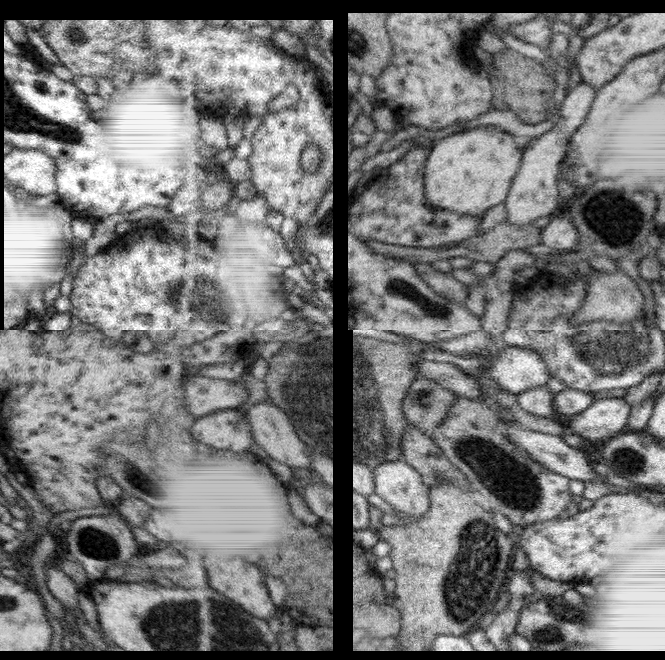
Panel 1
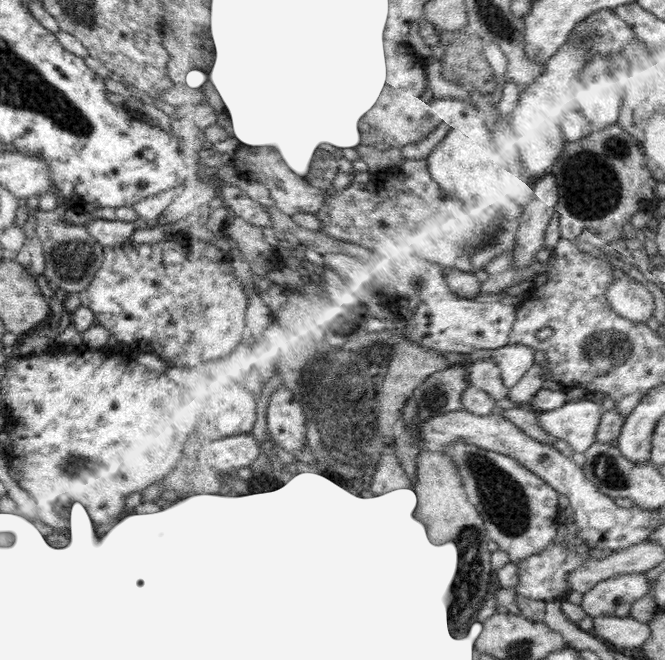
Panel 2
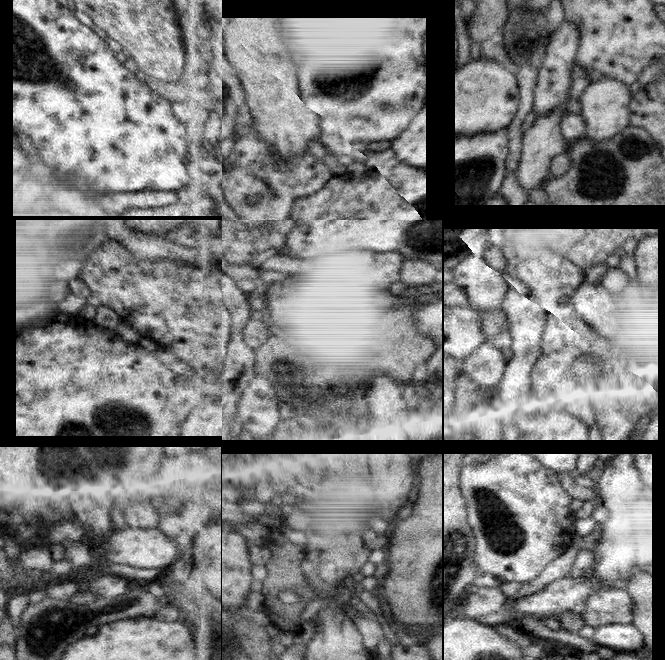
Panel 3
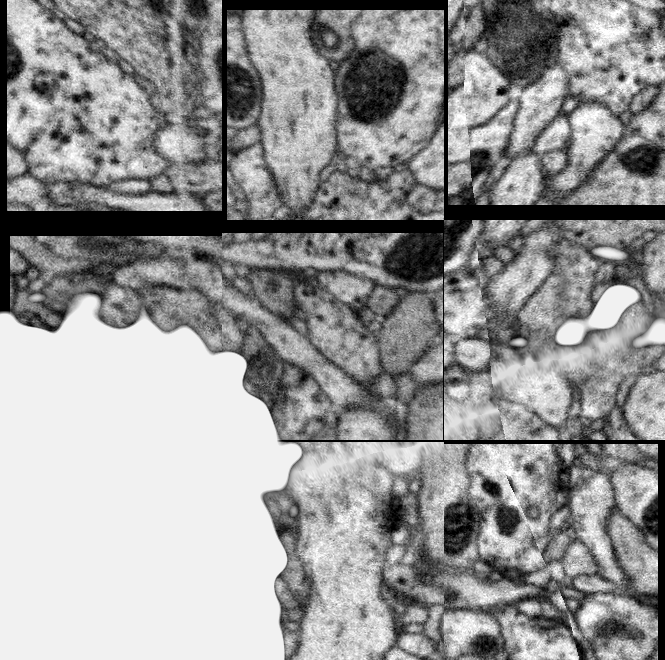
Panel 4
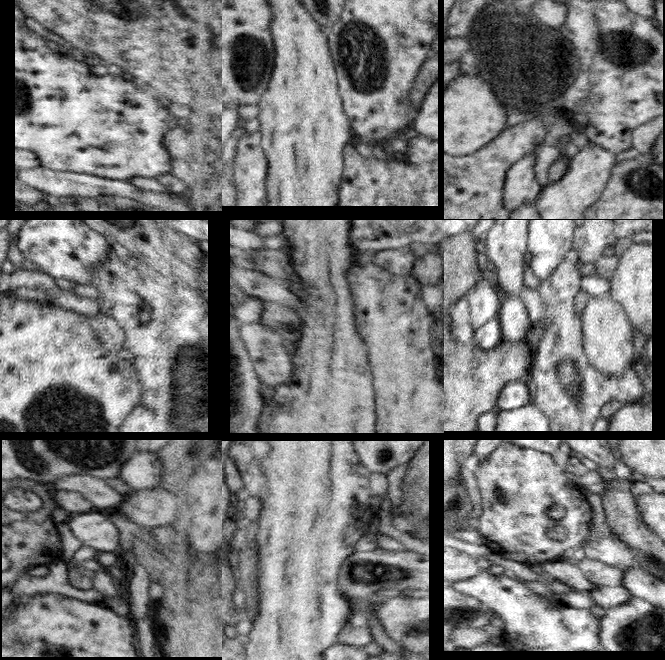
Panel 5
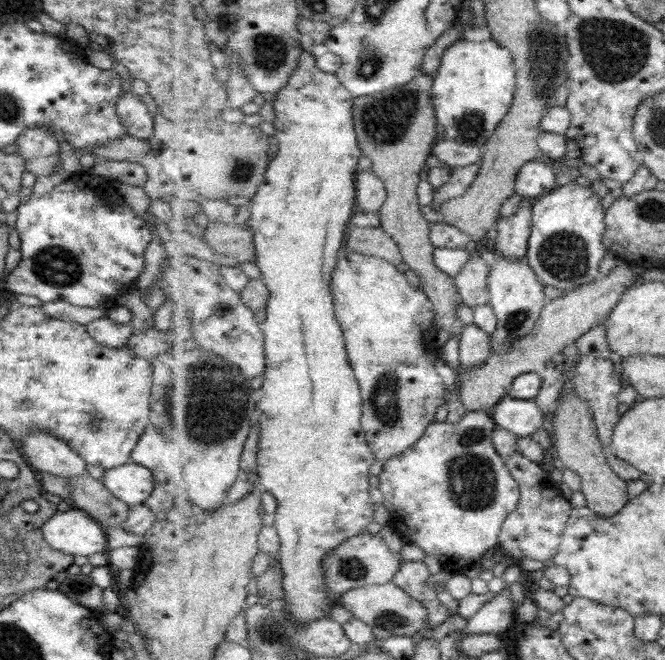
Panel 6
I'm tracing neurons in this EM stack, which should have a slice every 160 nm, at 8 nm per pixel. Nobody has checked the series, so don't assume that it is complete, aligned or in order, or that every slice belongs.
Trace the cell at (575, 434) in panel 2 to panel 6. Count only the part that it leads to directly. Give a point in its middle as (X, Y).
(523, 417)

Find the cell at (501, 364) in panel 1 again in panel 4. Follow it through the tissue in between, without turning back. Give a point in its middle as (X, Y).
(475, 355)

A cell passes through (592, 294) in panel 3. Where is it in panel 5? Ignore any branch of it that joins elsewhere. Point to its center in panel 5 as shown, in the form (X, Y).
(608, 339)

